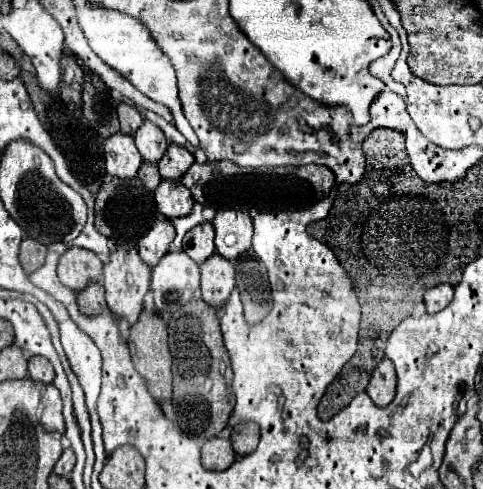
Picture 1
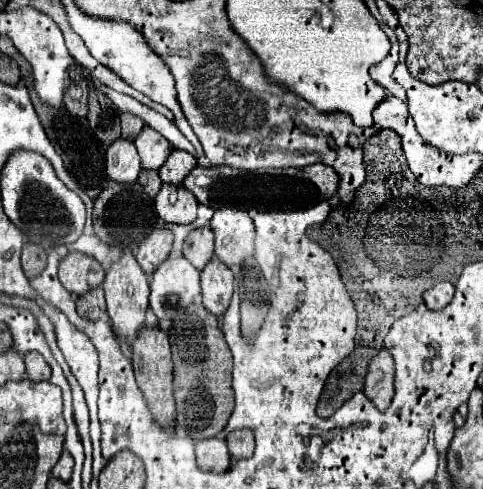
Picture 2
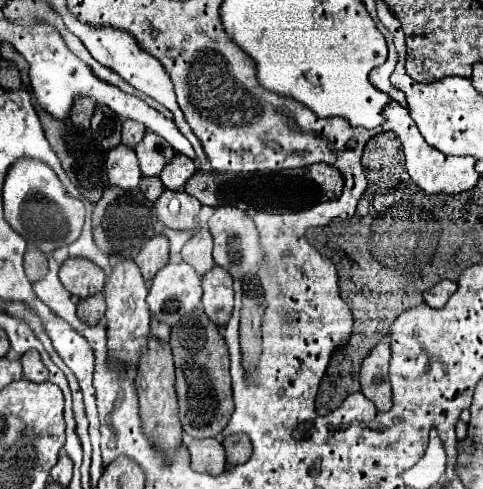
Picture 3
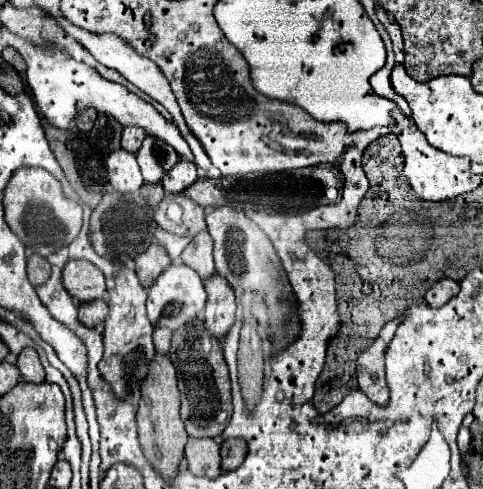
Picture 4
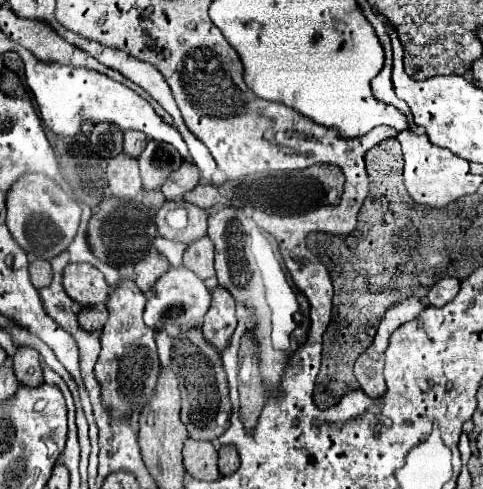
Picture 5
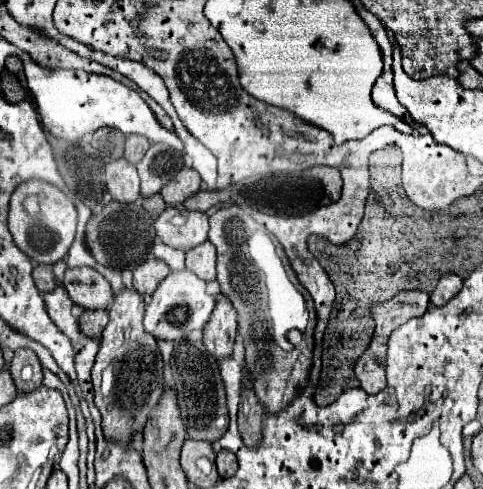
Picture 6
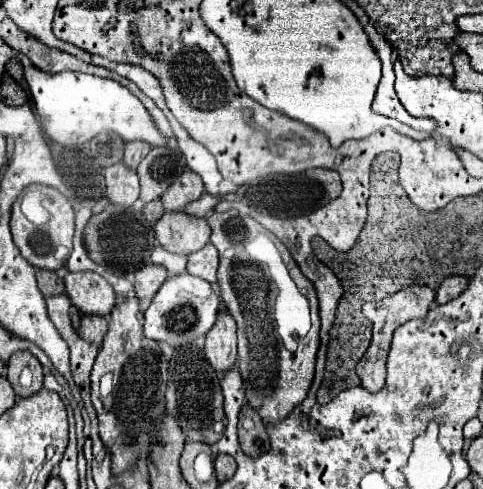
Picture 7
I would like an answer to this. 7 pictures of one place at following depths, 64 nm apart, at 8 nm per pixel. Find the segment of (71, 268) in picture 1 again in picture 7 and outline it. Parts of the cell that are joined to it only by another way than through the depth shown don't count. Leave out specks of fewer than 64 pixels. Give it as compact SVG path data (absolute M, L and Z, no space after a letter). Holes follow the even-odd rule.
M76 272L76 274L66 274L64 278L66 284L66 294L84 316L96 314L108 318L114 304L116 304L116 294L112 286L94 272Z

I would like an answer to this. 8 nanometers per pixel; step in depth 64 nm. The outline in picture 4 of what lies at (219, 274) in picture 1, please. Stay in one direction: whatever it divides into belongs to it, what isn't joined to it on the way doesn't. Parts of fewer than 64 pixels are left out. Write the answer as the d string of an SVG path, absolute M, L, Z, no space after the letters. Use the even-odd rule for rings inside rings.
M214 274L206 282L206 292L208 292L208 302L204 310L204 318L206 318L204 324L210 334L222 340L234 324L234 314L236 314L234 292L228 286L228 282L218 274Z

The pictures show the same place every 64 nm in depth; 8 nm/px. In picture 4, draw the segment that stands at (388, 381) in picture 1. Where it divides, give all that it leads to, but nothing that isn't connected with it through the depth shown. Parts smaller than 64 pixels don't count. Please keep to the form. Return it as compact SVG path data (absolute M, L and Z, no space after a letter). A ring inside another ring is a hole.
M406 312L392 318L390 322L386 322L384 328L380 330L380 336L374 340L374 344L366 352L362 352L356 360L356 378L358 378L360 390L372 402L378 402L380 406L384 406L388 402L388 386L384 380L384 352L392 340L396 328L402 324L404 318L406 318Z

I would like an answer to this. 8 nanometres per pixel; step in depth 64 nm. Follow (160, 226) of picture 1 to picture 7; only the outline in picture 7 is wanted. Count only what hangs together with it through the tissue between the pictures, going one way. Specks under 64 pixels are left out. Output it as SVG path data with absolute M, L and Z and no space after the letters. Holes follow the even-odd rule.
M144 266L136 272L136 280L134 280L134 290L136 290L136 298L140 300L140 308L146 310L148 304L152 302L152 296L160 290L160 284L164 284L164 280L168 278L166 270L162 266Z

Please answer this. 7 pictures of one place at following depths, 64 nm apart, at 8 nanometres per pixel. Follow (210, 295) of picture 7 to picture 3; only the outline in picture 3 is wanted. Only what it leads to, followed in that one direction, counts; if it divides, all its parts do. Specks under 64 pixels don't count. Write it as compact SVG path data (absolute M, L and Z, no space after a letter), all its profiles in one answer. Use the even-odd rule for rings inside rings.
M166 264L152 280L150 284L150 294L148 294L148 306L150 306L150 314L154 320L164 322L168 326L174 326L180 322L182 316L190 314L192 310L196 310L200 306L202 300L202 286L200 286L200 276L196 274L196 270L186 264Z

